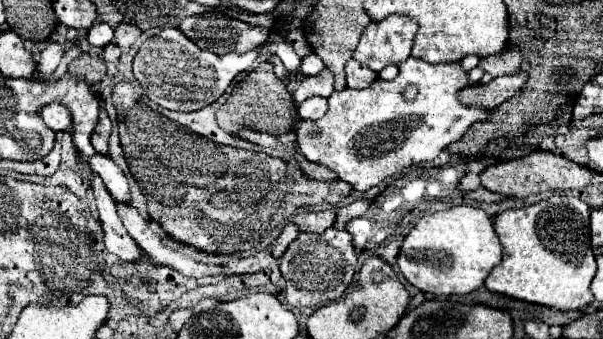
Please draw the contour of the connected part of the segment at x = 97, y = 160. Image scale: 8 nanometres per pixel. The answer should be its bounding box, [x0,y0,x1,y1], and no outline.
[88,154,130,202]

